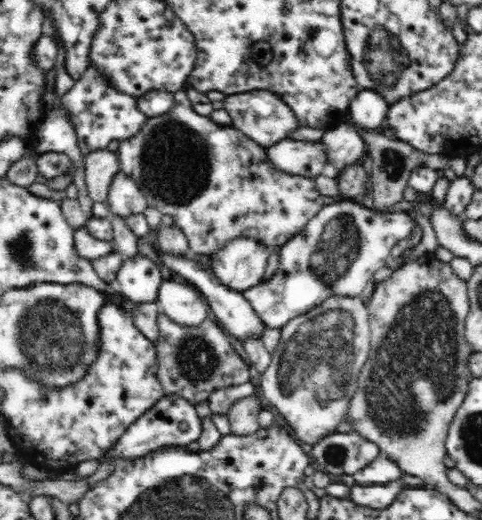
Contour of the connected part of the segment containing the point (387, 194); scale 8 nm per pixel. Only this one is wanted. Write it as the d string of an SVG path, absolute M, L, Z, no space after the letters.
M355 125L355 128L357 128L357 131L359 131L359 133L361 133L361 137L363 137L364 143L367 143L368 151L369 151L368 153L373 158L373 161L374 161L374 164L372 165L372 170L370 171L369 174L371 175L372 181L373 181L373 183L372 183L372 185L373 185L372 192L374 194L374 208L373 209L375 209L375 210L379 210L381 212L389 212L389 211L391 211L392 205L395 205L395 203L399 203L399 201L401 201L401 199L403 199L403 191L405 191L405 189L407 189L409 175L411 175L411 171L413 171L413 169L415 169L415 167L423 167L423 165L424 165L425 167L430 167L431 169L438 170L438 169L443 169L444 167L450 166L451 157L447 153L440 152L439 154L428 154L419 149L415 149L413 146L411 146L411 144L405 143L405 141L401 141L401 140L397 140L397 139L391 140L381 133L374 134L373 129L358 129L358 127L356 127L356 125Z

